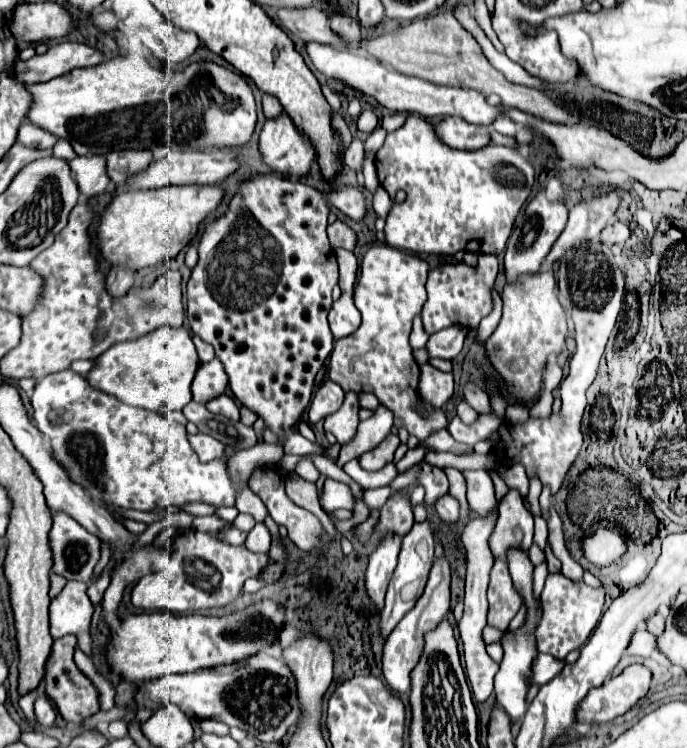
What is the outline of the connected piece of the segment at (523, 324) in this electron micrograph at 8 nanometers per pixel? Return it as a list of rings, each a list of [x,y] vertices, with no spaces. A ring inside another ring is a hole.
[[[552,270],[524,274],[516,282],[508,282],[500,296],[504,310],[498,328],[486,340],[488,356],[504,384],[508,384],[508,392],[512,392],[520,402],[532,402],[542,388],[544,364],[550,354],[558,354],[562,350],[568,332],[566,316],[558,302],[558,286]]]

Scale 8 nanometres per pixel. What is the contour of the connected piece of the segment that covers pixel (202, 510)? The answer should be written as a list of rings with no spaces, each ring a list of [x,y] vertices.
[[[190,502],[190,504],[184,506],[184,510],[190,512],[190,514],[196,514],[196,516],[210,516],[210,514],[216,512],[216,506],[204,504],[204,502]]]

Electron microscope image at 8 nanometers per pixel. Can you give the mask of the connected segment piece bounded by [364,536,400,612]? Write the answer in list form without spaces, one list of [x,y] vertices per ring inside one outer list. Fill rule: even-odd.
[[[388,536],[388,540],[384,540],[384,544],[380,544],[380,548],[376,548],[376,552],[372,552],[370,556],[364,580],[366,580],[366,592],[378,612],[384,608],[384,596],[392,572],[396,568],[398,552],[400,552],[400,538]]]

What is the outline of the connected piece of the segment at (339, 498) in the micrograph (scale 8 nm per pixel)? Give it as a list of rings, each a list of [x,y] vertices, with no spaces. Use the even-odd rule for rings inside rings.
[[[328,478],[324,482],[324,494],[320,496],[320,504],[326,512],[334,512],[340,508],[352,510],[354,508],[354,494],[348,484]]]

